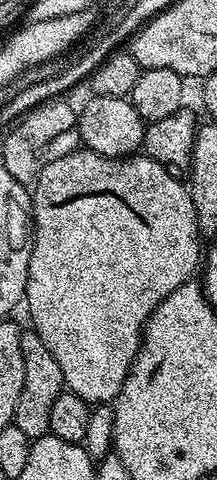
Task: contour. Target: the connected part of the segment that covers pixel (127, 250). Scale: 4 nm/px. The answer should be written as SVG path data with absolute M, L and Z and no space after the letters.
M79 147L73 153L56 159L56 163L48 163L44 171L40 171L37 181L32 185L32 208L34 210L34 246L28 263L28 283L26 284L25 308L30 308L30 321L33 332L44 339L44 347L52 351L52 359L60 363L62 384L67 390L80 399L91 403L110 403L122 389L124 379L136 359L138 350L142 348L142 330L146 328L146 321L156 311L156 307L176 287L195 276L200 265L200 249L198 241L200 234L196 223L196 207L192 207L189 188L177 181L171 170L165 169L151 157L145 155L131 155L128 157L105 157L99 153L91 153L85 147Z

